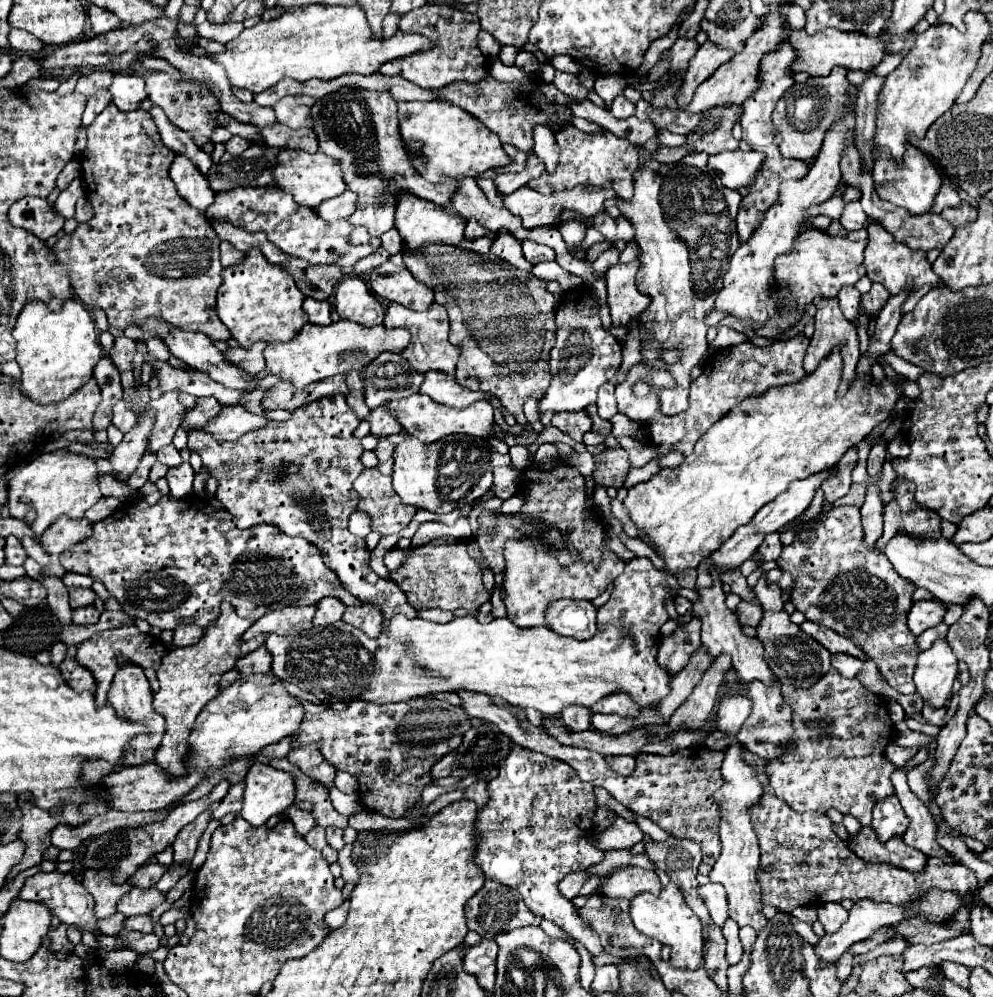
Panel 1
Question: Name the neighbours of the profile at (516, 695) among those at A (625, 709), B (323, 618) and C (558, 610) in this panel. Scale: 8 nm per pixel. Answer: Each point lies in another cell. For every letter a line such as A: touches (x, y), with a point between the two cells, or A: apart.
A: touches (618, 692)
B: touches (328, 625)
C: touches (574, 637)

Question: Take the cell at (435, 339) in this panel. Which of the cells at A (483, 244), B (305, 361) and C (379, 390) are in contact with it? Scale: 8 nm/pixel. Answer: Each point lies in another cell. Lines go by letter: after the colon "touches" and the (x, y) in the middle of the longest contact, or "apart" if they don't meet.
A: apart
B: touches (402, 327)
C: touches (410, 364)

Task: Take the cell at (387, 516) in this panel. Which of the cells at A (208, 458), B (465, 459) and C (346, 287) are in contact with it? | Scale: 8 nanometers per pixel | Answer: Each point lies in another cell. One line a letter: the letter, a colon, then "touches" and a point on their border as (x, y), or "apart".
A: touches (356, 490)
B: touches (399, 497)
C: apart

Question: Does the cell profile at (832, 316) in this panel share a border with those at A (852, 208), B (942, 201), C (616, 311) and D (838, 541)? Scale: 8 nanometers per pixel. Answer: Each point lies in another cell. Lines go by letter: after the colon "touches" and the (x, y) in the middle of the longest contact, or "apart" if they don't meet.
A: apart
B: apart
C: apart
D: apart

